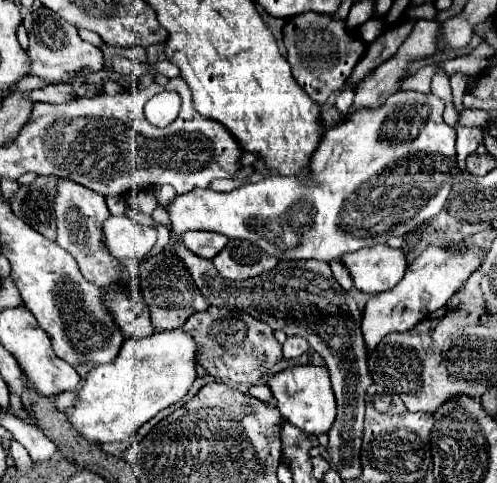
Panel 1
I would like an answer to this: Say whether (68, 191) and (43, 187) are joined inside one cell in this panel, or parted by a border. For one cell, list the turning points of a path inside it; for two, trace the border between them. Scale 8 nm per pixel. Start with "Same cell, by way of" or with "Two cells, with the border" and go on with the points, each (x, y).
Two cells, with the border (55, 178), (56, 189), (58, 189), (58, 194), (56, 195), (55, 201), (53, 203), (53, 208), (55, 209), (56, 214), (56, 241)

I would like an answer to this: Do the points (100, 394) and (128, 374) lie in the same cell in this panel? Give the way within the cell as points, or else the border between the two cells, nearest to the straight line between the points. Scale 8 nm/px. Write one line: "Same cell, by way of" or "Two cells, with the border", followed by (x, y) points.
Same cell, by way of (114, 383)

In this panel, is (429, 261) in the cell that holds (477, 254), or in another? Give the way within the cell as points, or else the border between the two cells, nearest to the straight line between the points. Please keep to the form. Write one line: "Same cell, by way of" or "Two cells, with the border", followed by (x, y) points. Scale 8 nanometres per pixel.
Same cell, by way of (452, 258)

